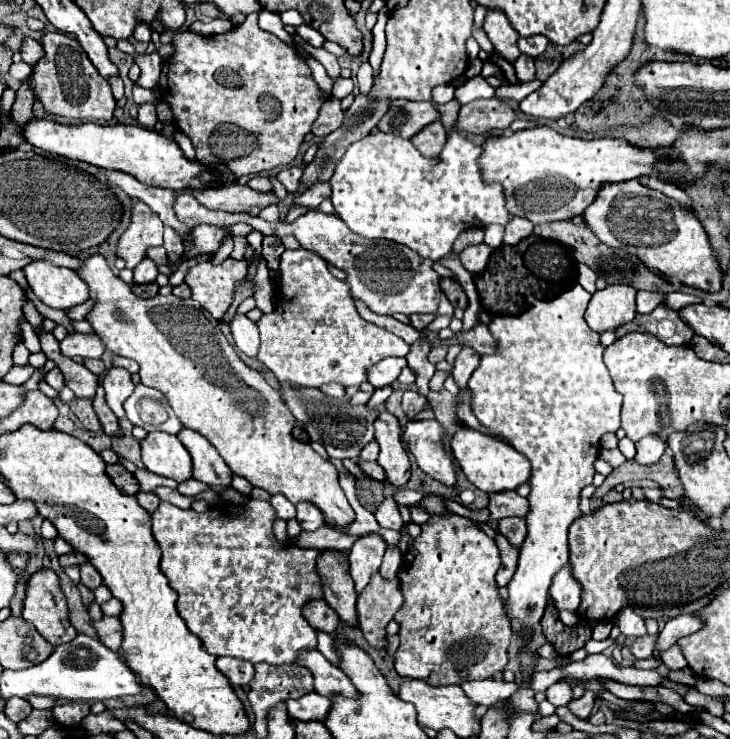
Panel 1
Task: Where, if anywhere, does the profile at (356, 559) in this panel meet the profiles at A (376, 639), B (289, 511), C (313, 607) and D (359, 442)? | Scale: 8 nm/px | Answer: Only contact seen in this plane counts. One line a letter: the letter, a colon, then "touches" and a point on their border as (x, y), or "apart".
A: touches (368, 581)
B: apart
C: apart
D: apart

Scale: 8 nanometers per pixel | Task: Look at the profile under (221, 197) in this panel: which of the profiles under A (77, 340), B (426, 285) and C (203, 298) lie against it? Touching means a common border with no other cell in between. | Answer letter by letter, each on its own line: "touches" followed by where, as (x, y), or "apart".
A: apart
B: touches (215, 210)
C: apart

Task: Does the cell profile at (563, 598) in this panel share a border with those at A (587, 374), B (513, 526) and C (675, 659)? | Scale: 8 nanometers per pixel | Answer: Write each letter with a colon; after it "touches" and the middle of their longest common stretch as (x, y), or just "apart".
A: touches (552, 577)
B: apart
C: apart

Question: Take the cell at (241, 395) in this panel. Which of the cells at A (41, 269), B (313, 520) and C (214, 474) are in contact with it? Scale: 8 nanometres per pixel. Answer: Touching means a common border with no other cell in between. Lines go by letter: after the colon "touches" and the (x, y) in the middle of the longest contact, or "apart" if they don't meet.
A: touches (85, 282)
B: touches (315, 507)
C: touches (213, 447)

